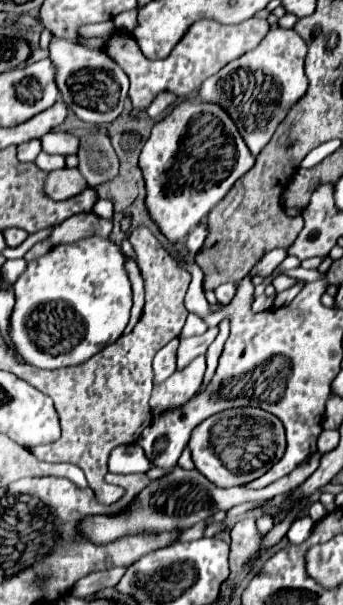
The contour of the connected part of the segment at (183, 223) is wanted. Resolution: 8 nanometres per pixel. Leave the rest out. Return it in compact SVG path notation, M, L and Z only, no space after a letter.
M179 103L153 129L141 149L139 167L145 177L145 207L159 231L177 243L187 237L225 197L233 183L255 165L231 117L213 103Z

